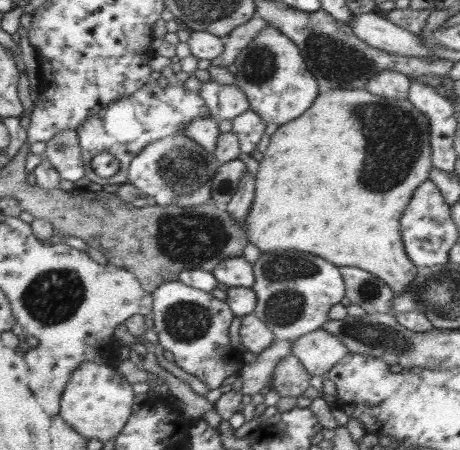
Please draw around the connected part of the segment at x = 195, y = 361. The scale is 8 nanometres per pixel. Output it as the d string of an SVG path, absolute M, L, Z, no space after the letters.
M179 281L164 282L151 295L153 296L151 314L154 320L152 330L156 332L158 342L164 351L174 355L174 362L180 368L188 374L193 374L202 382L206 382L209 390L216 390L223 385L225 378L240 372L245 363L243 362L243 354L238 349L233 348L229 340L228 328L235 315L226 301L219 300L212 293L186 286L185 283Z

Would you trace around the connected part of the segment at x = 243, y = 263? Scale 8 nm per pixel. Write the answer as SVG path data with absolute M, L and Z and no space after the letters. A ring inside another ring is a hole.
M244 257L228 258L214 267L211 273L216 281L227 287L252 288L255 282L253 264Z

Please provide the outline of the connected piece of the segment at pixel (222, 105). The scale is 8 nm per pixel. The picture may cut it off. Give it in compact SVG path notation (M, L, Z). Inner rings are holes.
M210 79L203 83L198 94L215 120L232 120L249 109L244 91L235 84L218 84Z

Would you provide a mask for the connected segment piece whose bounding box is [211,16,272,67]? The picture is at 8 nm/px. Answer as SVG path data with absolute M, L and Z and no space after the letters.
M252 17L248 22L237 26L229 35L224 37L224 50L220 56L211 60L211 65L228 67L235 62L235 58L264 27L269 26L268 21L262 17Z

